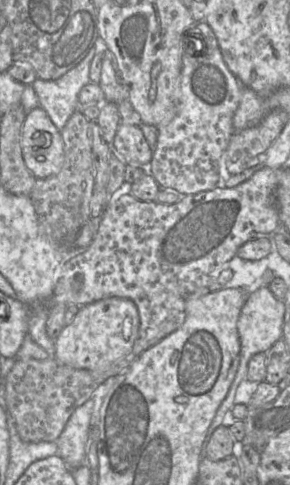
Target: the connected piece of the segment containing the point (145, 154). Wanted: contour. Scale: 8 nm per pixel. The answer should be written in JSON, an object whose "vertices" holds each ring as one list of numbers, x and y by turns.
{"vertices":[[120,123,112,149,128,165,147,167,152,159,153,149,147,143,139,126]]}

